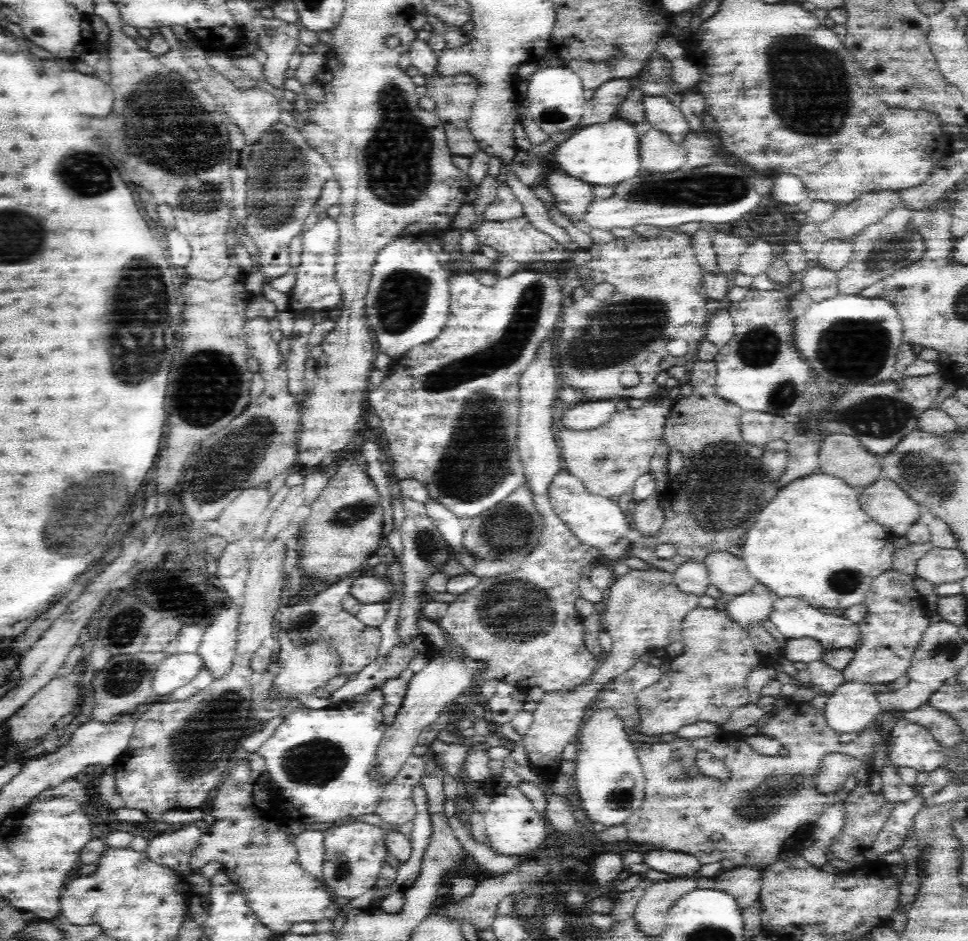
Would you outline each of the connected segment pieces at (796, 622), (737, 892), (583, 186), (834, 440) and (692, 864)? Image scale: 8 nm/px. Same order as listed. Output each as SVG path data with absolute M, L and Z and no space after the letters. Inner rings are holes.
M778 598L774 602L774 610L770 614L770 622L778 628L778 632L782 632L782 636L786 636L788 640L802 640L802 638L812 638L816 640L824 650L842 650L842 648L850 648L850 650L858 650L860 642L862 642L862 630L858 626L858 622L848 620L846 616L834 616L834 614L822 614L820 608L810 606L804 600L798 598Z
M742 866L734 870L720 870L712 878L696 878L698 888L714 888L730 894L740 910L746 910L754 906L760 900L762 892L762 876L764 876L766 866L756 868L756 866Z
M552 168L552 172L544 178L544 184L556 198L554 208L558 208L568 220L580 226L580 220L584 218L588 208L592 208L592 204L596 202L592 186L560 172L558 168Z
M830 434L820 444L820 474L840 478L852 488L864 488L882 478L882 460L870 454L854 436Z
M652 850L646 852L644 864L650 870L658 870L666 876L682 876L694 878L700 872L700 860L684 852L668 852L668 850Z

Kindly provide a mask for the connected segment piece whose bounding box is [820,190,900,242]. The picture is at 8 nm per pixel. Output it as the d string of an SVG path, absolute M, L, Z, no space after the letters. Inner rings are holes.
M882 190L868 192L852 204L840 208L830 220L820 224L822 234L828 240L852 240L872 224L878 224L900 204L900 194Z

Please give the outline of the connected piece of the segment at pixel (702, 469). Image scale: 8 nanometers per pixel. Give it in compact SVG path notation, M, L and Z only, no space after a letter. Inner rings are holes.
M694 360L688 368L690 368L690 372L686 376L688 378L686 382L694 388L694 392L690 398L680 396L680 400L672 406L664 436L660 438L660 442L668 444L670 452L676 450L684 456L684 468L678 474L678 478L668 482L666 490L660 492L660 496L658 496L660 506L666 516L660 532L656 536L640 536L640 540L636 540L636 544L630 550L630 556L636 556L636 558L648 562L650 566L656 566L656 568L660 568L664 572L672 572L672 574L690 560L704 562L704 558L710 552L726 552L732 544L738 544L738 540L742 536L746 536L748 530L756 524L762 508L766 504L770 504L770 500L774 500L774 496L780 490L780 488L776 488L776 482L766 476L766 468L762 464L764 450L756 448L754 444L750 444L742 438L742 430L740 430L742 414L744 414L742 408L718 398L716 364ZM660 544L672 544L676 548L676 554L670 560L656 558L654 552Z

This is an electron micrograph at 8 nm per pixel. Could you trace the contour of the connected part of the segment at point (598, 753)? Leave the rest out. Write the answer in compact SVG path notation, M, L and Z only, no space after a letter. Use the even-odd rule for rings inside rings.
M594 708L586 716L586 724L578 734L576 746L576 792L582 800L582 806L592 822L604 826L626 824L634 812L644 802L646 774L642 762L636 754L634 742L628 738L626 724L614 708Z

